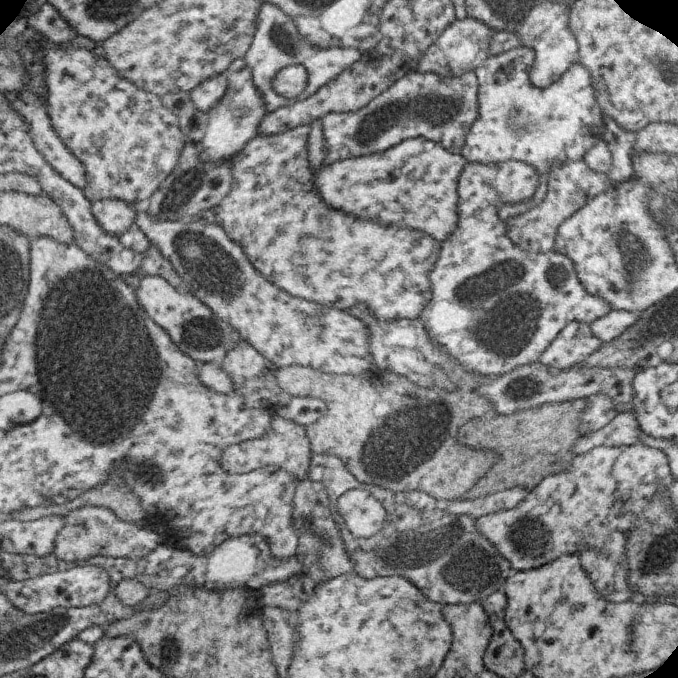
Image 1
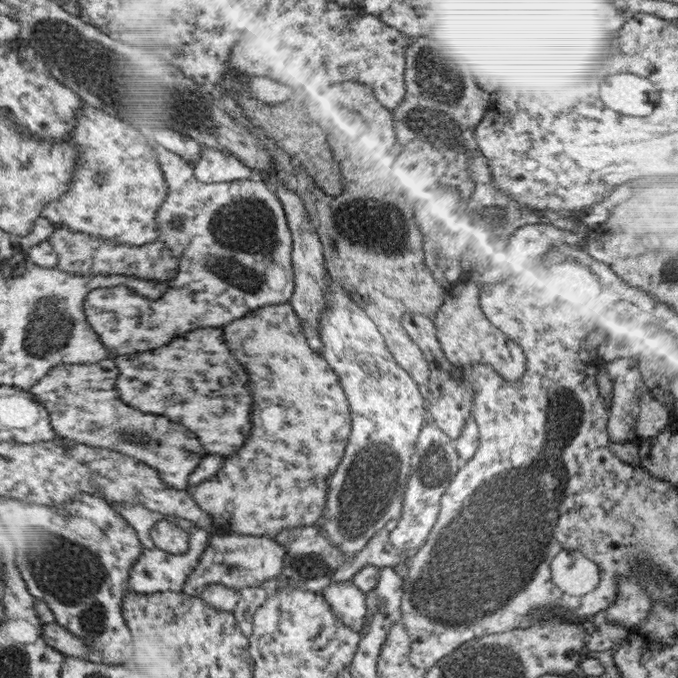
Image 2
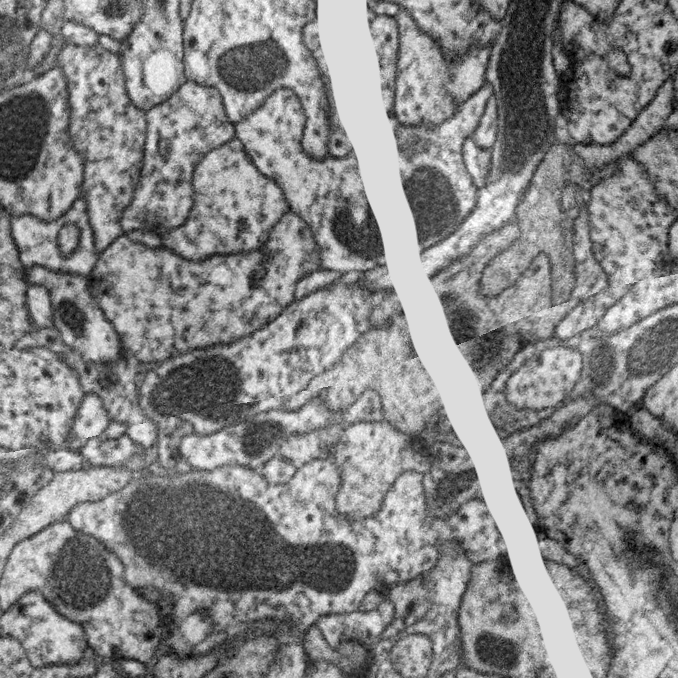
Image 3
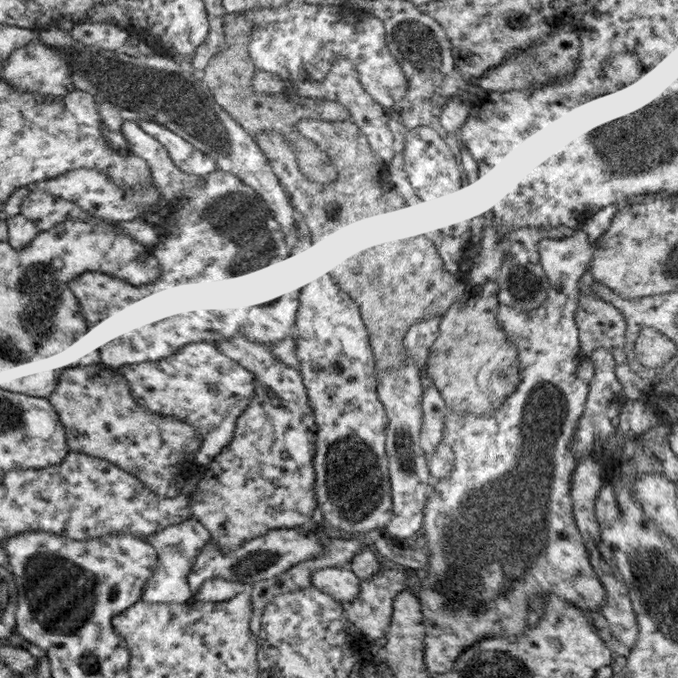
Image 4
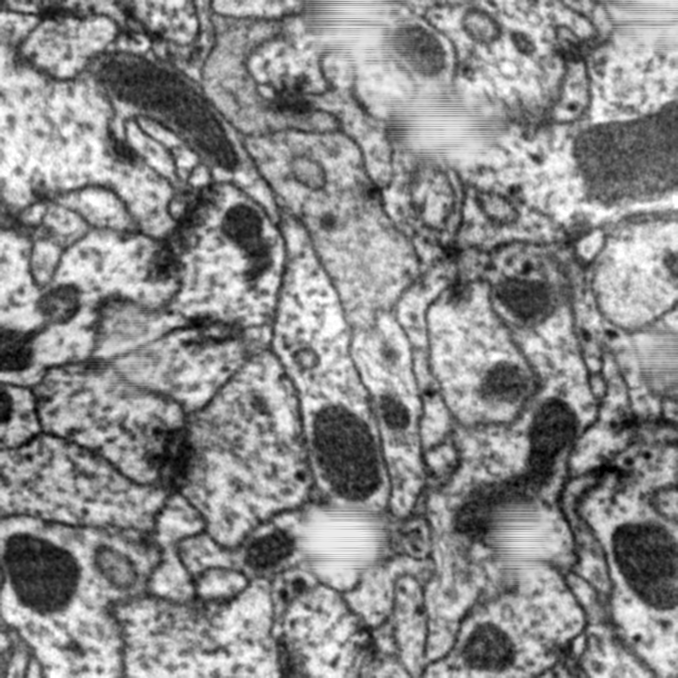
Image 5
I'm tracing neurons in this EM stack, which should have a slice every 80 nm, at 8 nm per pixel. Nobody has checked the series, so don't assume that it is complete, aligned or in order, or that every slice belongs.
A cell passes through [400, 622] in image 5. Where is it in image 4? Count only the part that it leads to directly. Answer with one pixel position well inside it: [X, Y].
[404, 654]

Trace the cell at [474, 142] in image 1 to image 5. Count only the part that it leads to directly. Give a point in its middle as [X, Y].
[17, 332]

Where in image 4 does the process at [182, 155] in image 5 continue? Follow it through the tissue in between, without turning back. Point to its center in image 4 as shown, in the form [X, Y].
[181, 150]

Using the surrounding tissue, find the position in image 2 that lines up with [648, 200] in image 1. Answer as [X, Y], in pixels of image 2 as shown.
[49, 191]

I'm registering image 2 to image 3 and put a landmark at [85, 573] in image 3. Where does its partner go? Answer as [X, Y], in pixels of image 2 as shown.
[480, 667]

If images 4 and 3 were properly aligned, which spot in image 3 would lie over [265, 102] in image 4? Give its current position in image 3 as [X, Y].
[554, 209]

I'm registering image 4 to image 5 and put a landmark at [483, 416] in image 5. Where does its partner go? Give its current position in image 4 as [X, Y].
[479, 418]

